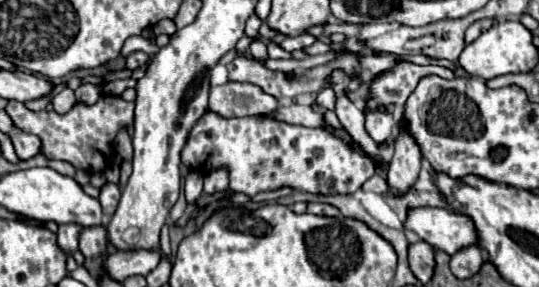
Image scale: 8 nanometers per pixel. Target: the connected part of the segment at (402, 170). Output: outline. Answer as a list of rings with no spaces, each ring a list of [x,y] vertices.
[[[400,130],[394,138],[394,156],[388,168],[388,186],[394,192],[406,192],[418,180],[420,162],[422,154],[418,142],[414,142],[406,130]]]

